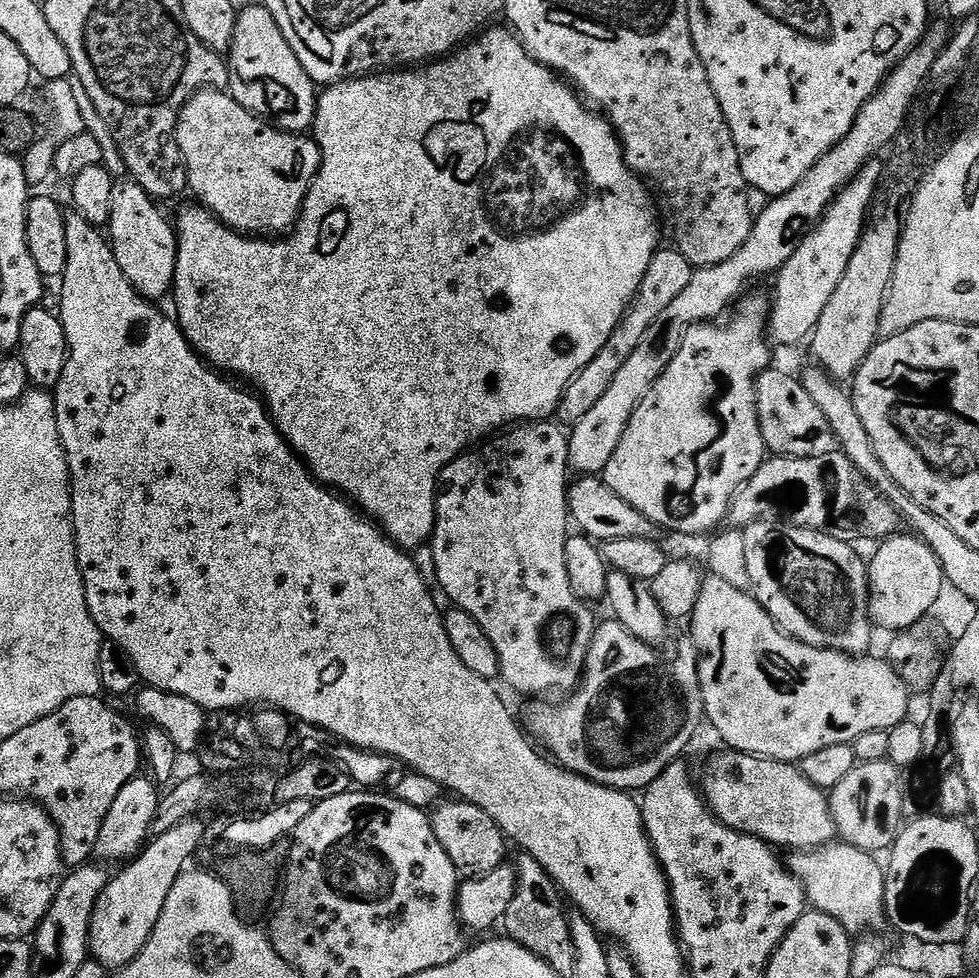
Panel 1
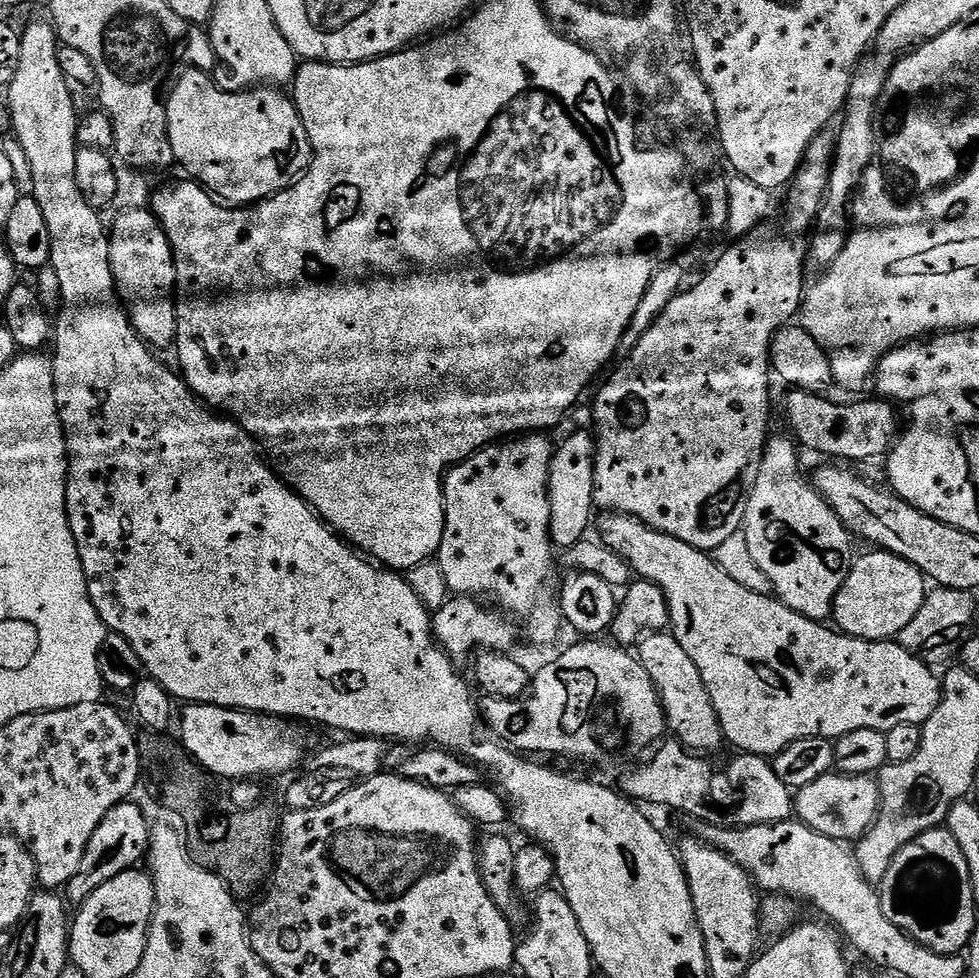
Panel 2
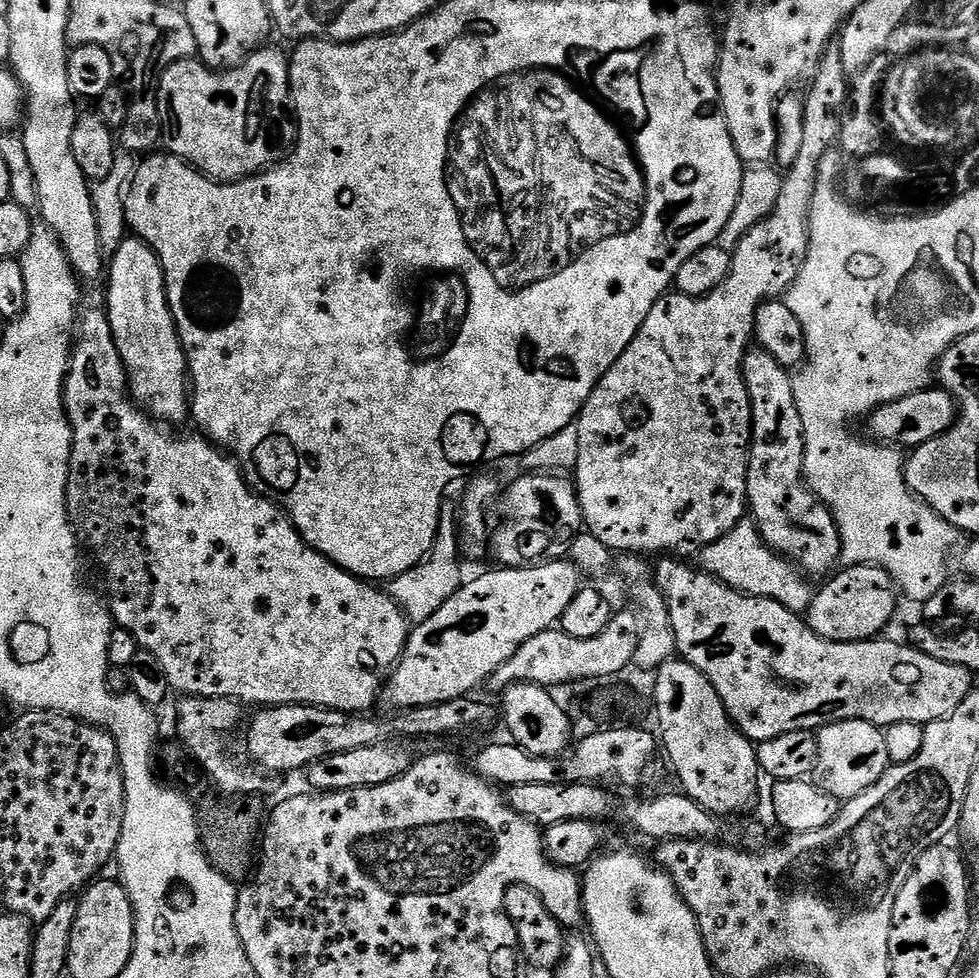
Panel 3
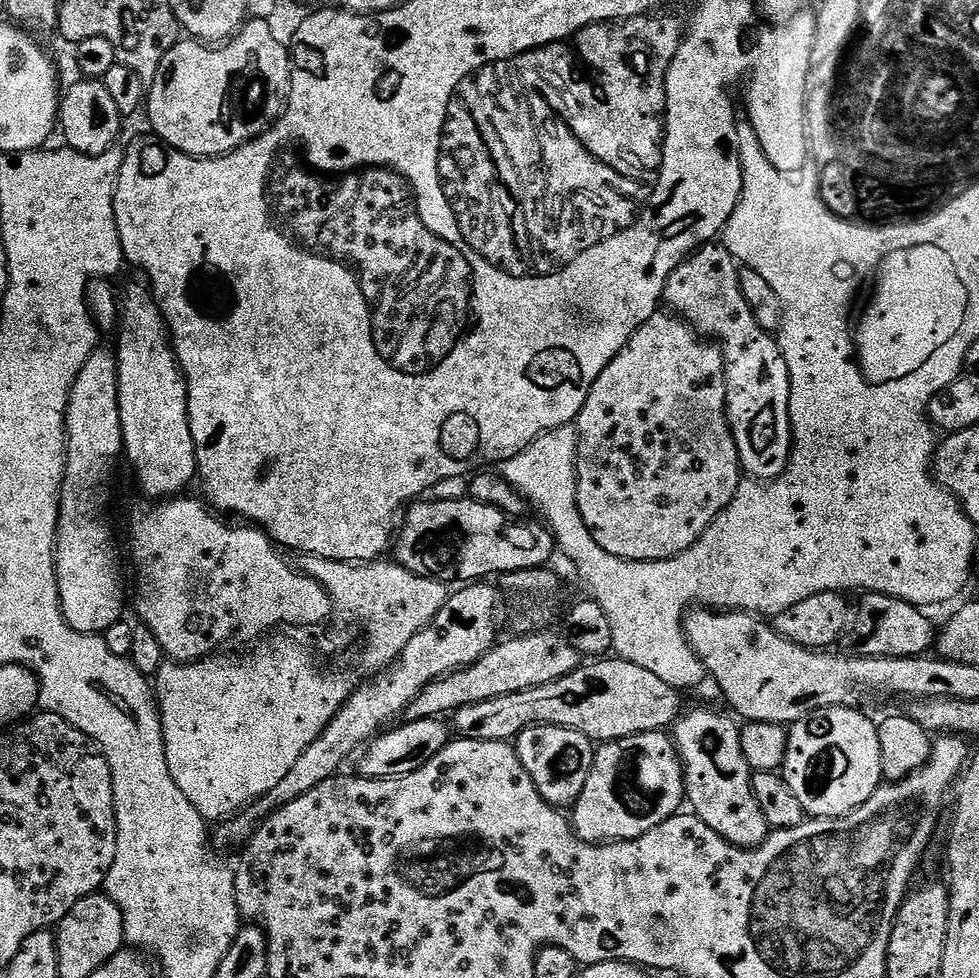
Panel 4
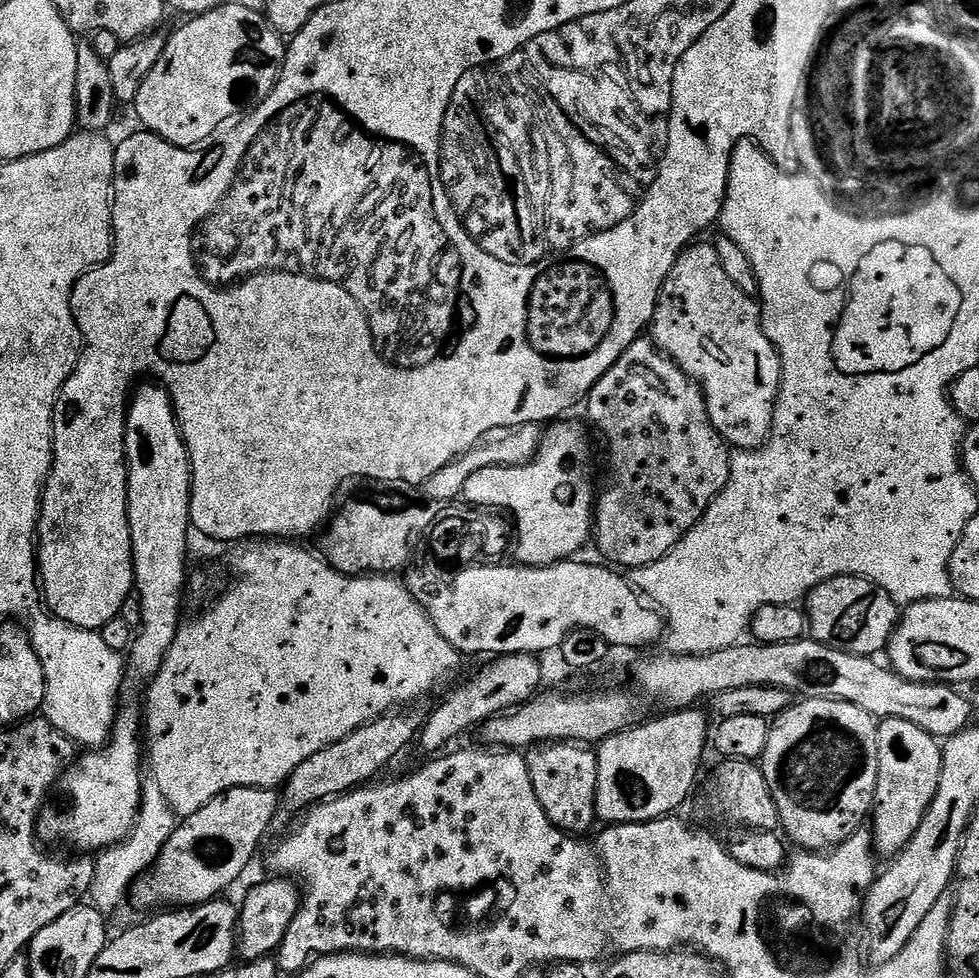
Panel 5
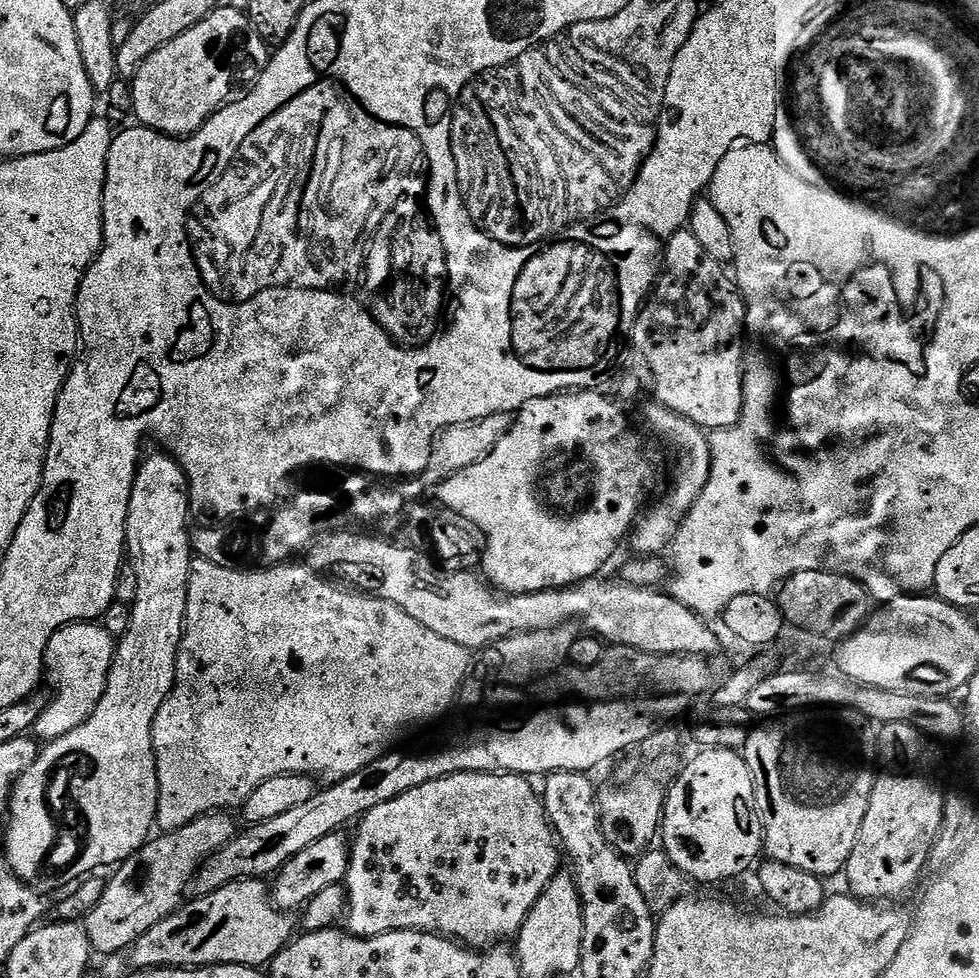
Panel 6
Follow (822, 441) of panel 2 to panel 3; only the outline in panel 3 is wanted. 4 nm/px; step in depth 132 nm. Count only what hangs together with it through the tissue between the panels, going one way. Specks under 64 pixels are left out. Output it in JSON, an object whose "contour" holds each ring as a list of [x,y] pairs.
{"contour":[[[929,386],[876,409],[867,417],[867,435],[881,444],[911,450],[949,432],[956,422],[957,415],[958,405],[952,393],[943,386]]]}

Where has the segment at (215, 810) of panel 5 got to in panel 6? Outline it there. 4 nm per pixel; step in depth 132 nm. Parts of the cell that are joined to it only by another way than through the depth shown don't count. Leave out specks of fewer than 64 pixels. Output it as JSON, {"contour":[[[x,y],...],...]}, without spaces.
{"contour":[[[223,811],[213,812],[207,816],[199,816],[194,822],[182,826],[173,832],[166,832],[149,839],[148,843],[141,846],[129,860],[115,869],[116,872],[110,876],[106,890],[102,894],[102,899],[98,901],[98,906],[90,910],[90,914],[82,921],[84,933],[90,938],[93,953],[104,956],[112,956],[115,952],[127,953],[150,926],[154,926],[160,920],[166,919],[171,912],[176,911],[181,904],[185,903],[186,895],[184,891],[189,891],[194,877],[200,871],[201,864],[216,853],[219,848],[226,846],[236,835],[238,825],[231,820],[231,815]]]}

